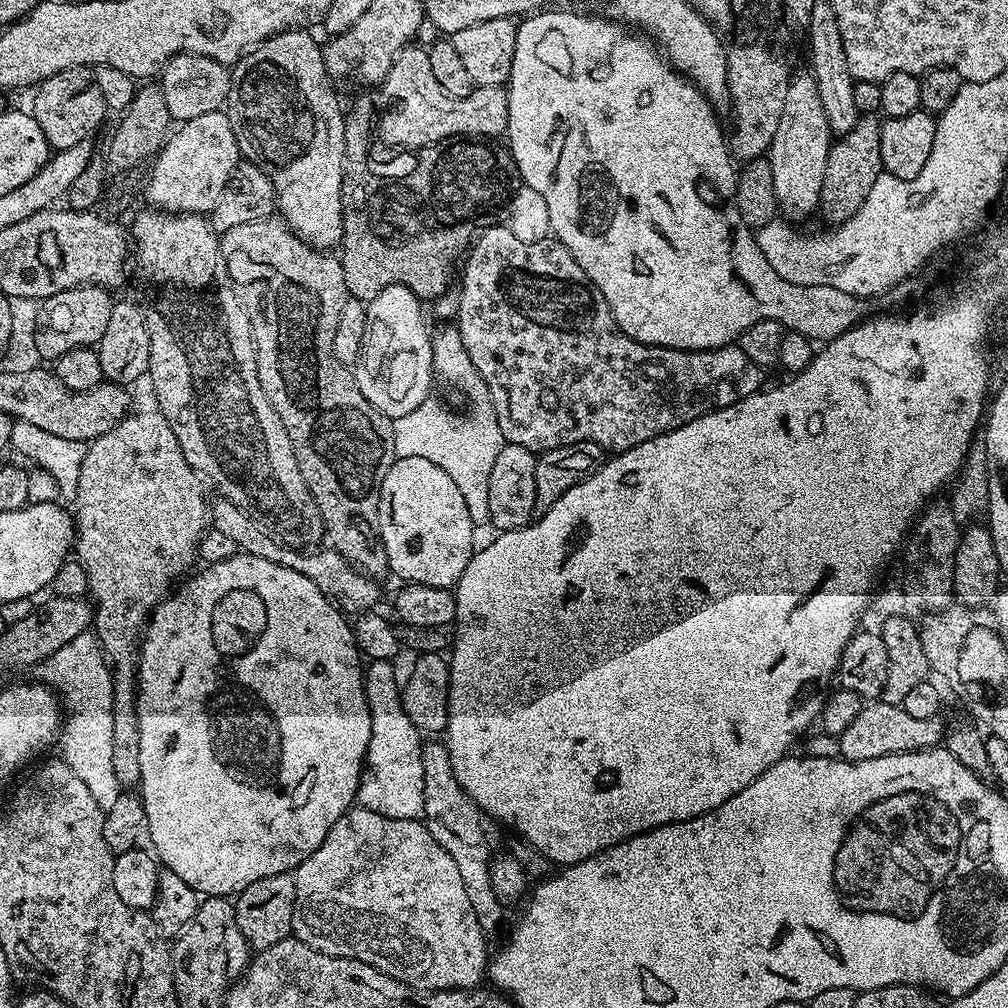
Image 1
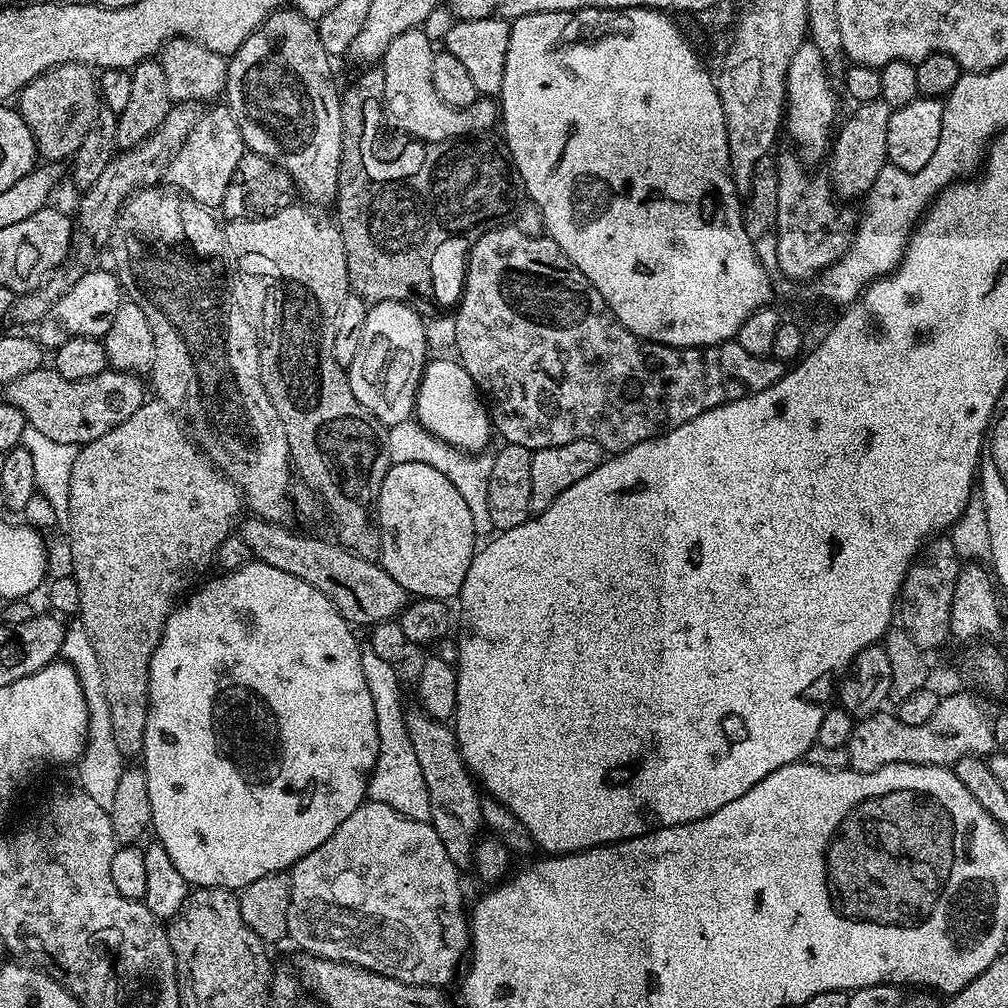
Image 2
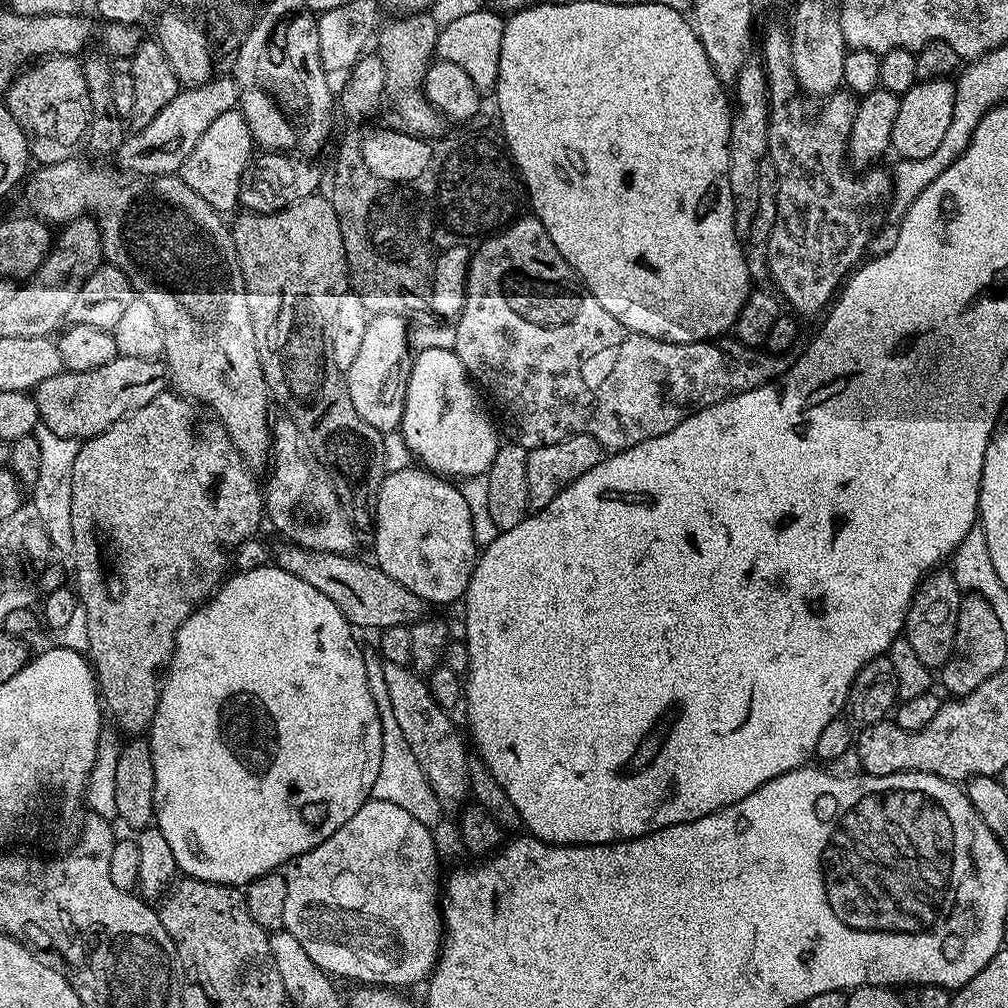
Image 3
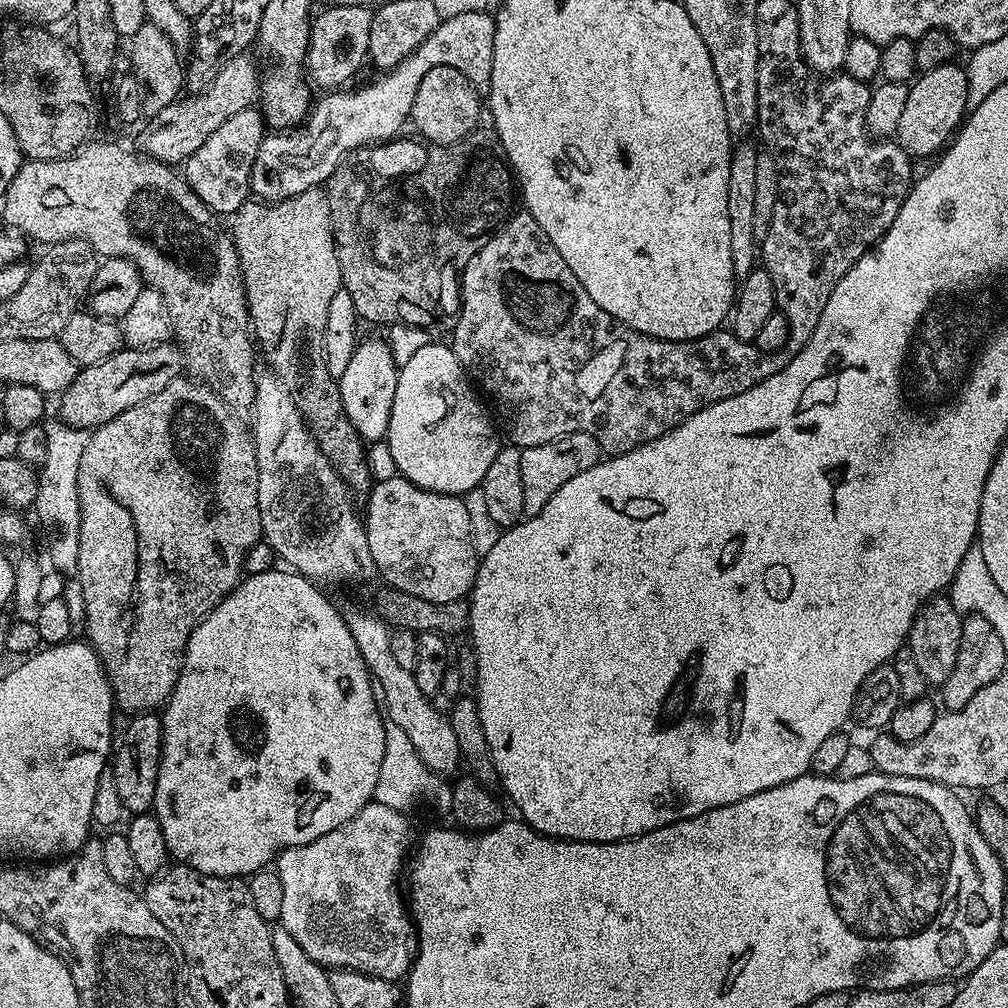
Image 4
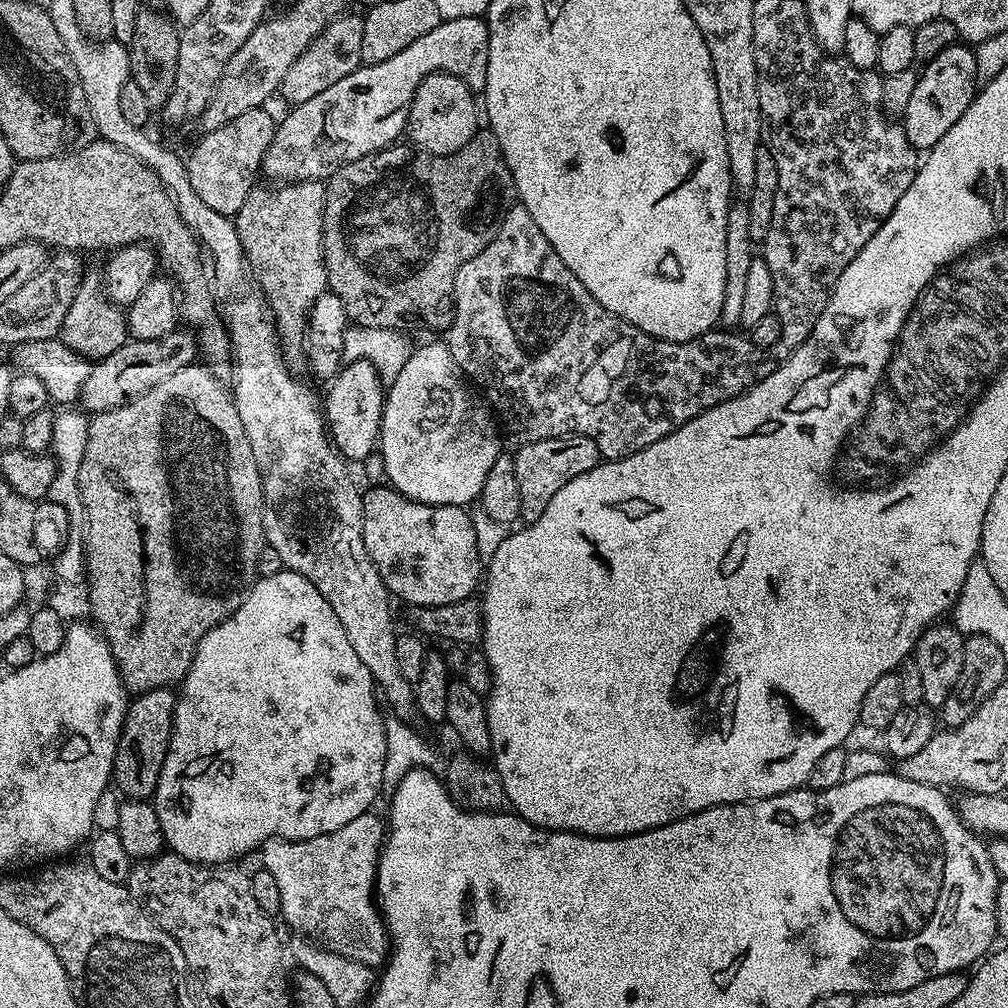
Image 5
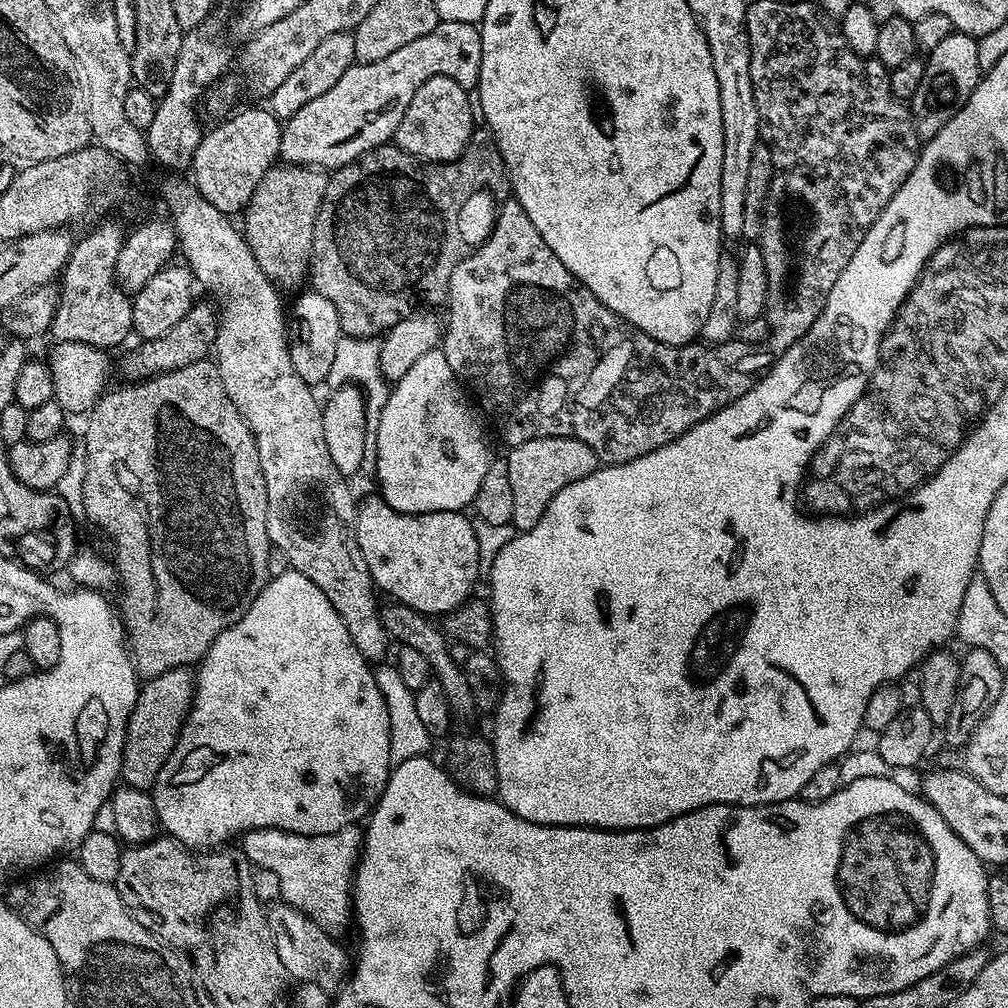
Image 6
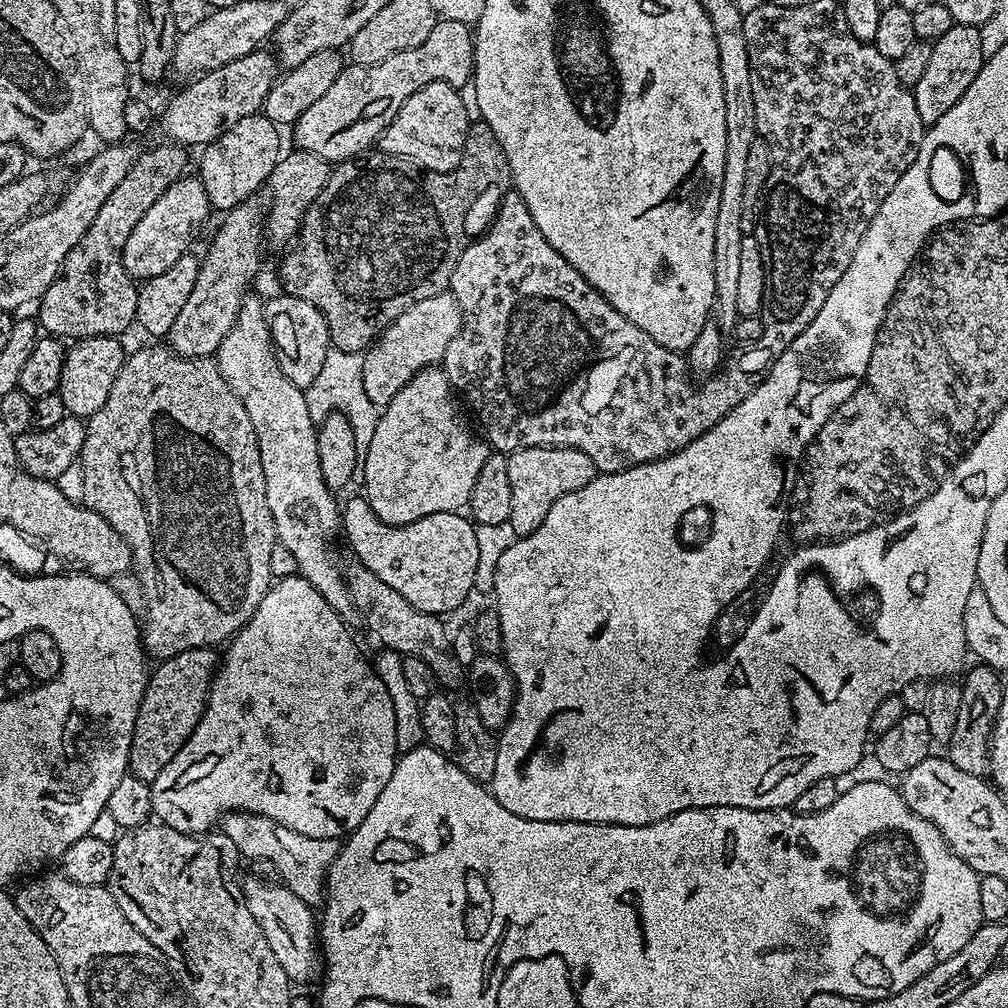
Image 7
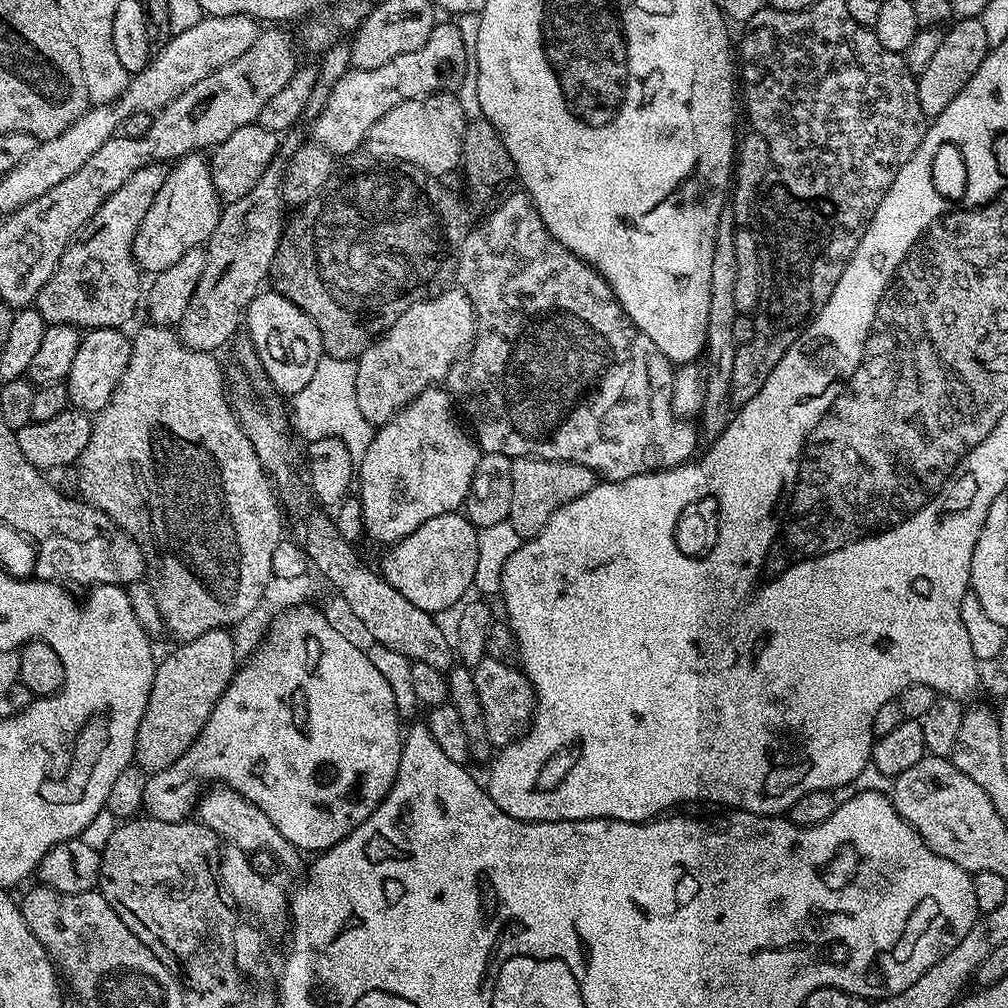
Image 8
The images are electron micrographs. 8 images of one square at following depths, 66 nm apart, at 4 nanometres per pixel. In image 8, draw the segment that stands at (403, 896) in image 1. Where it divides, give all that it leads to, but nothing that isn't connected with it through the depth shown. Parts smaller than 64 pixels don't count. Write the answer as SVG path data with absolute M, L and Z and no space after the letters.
M227 786L209 787L199 797L198 812L199 808L199 823L214 830L221 841L238 846L243 852L249 854L258 850L270 850L283 867L285 864L286 867L292 868L299 862L301 853L295 845L282 836L274 826L274 822L270 822L270 818L266 818L266 814L262 814L262 810L258 810L258 806L254 806L254 802L239 796L233 788Z

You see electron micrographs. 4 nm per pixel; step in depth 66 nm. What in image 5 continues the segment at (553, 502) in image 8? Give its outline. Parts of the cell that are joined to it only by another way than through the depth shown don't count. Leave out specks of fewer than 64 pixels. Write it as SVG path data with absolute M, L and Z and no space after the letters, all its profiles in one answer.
M559 436L546 438L542 442L521 444L512 456L514 474L518 478L518 499L520 520L524 524L533 524L542 518L546 506L550 506L550 498L566 486L566 482L578 478L578 474L586 474L601 463L602 457L598 446L585 436Z

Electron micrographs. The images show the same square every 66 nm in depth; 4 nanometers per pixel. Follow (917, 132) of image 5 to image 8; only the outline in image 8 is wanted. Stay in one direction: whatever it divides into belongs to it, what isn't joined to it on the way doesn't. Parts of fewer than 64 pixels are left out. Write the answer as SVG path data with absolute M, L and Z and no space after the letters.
M979 18L957 19L945 31L941 48L934 53L934 58L930 58L930 63L919 72L918 79L914 84L916 97L925 117L935 118L944 113L946 106L950 106L950 102L954 102L954 98L958 98L958 94L964 89L966 82L970 82L970 78L978 70L978 66L982 66L989 51L990 46L986 42L986 26L982 26Z

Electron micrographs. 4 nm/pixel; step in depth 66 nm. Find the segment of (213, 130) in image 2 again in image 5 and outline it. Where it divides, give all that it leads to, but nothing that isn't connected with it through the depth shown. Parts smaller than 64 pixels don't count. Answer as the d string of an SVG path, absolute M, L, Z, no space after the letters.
M267 107L246 110L246 114L238 114L234 122L226 122L226 126L218 126L218 130L204 132L201 140L197 142L196 149L192 153L187 153L186 163L188 166L188 177L190 186L194 186L194 191L198 193L198 198L210 206L210 210L218 210L218 214L235 217L238 210L242 210L242 202L246 202L246 194L250 194L252 189L257 187L256 175L261 175L264 166L264 155L266 150L270 150L270 142L276 133L277 121L272 120Z

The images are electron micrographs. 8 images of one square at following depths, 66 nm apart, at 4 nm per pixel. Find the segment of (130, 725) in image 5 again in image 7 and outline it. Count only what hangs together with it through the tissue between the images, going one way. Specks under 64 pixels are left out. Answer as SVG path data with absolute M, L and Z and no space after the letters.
M212 648L182 650L168 660L159 661L151 669L148 685L144 688L142 702L138 706L138 718L134 722L134 734L130 738L128 772L134 778L152 781L182 750L186 738L198 726L204 708L208 704L208 689L216 675L218 656Z

